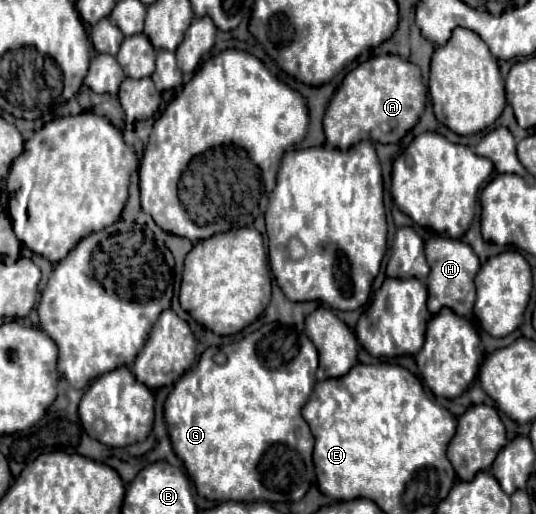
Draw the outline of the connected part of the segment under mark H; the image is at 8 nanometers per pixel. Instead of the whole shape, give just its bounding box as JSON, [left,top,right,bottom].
[426,236,480,316]

